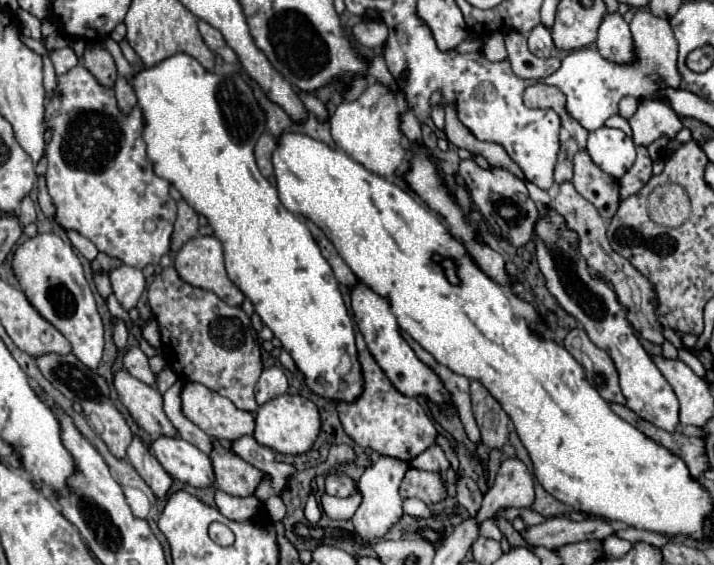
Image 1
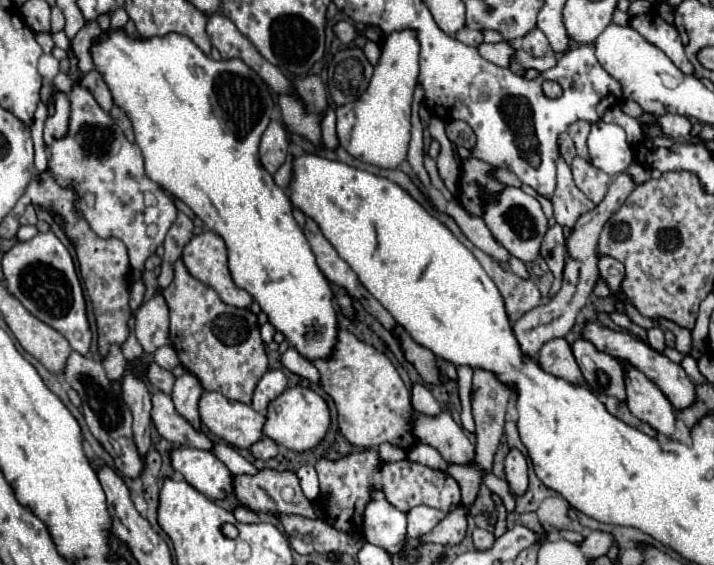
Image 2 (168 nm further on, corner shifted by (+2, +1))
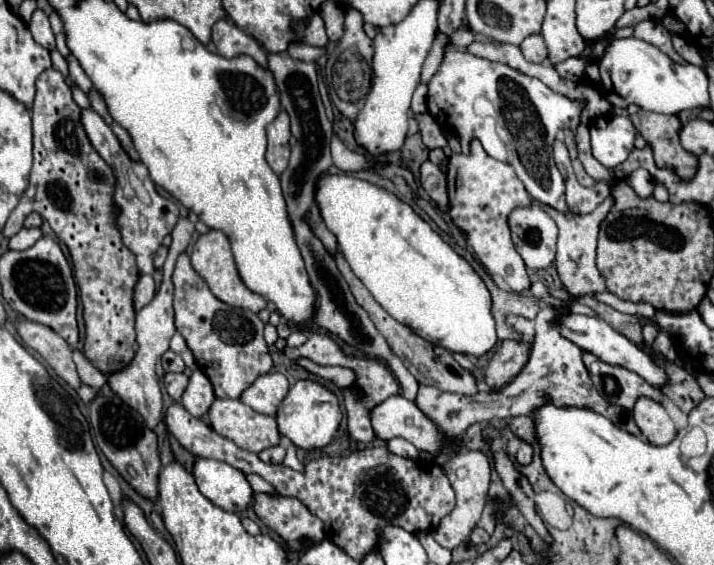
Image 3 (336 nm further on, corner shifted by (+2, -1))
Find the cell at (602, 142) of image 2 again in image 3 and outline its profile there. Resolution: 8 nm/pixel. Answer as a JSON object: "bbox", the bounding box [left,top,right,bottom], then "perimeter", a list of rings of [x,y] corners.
{"bbox":[589,115,635,169],"perimeter":[[[601,115],[589,125],[593,157],[607,169],[615,169],[633,149],[635,127],[629,117]]]}

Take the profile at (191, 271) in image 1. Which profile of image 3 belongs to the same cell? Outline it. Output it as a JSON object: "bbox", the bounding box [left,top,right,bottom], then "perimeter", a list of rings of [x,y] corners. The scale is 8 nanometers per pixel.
{"bbox":[189,231,267,313],"perimeter":[[[209,231],[209,233],[201,235],[201,237],[195,241],[189,257],[191,257],[193,269],[205,279],[205,283],[209,285],[209,289],[213,291],[213,295],[215,295],[217,299],[221,299],[223,303],[233,305],[233,307],[241,307],[241,309],[249,309],[249,311],[255,311],[255,313],[259,313],[259,311],[267,305],[267,301],[265,301],[261,295],[249,291],[249,289],[243,285],[243,281],[241,281],[241,277],[239,277],[239,273],[237,273],[233,255],[231,255],[229,239],[227,239],[221,231]]]}

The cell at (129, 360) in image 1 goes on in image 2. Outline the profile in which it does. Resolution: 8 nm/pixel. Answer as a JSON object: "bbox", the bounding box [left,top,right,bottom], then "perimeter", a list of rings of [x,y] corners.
{"bbox":[147,363,175,393],"perimeter":[[[151,363],[151,365],[149,365],[147,379],[149,379],[149,383],[151,383],[153,387],[157,387],[157,389],[163,391],[163,393],[171,393],[173,383],[175,383],[173,373],[167,371],[167,369],[161,369],[157,363]]]}

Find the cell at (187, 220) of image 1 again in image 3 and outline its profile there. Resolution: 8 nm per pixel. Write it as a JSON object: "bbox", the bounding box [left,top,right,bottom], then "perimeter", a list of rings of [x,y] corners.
{"bbox":[109,219,195,429],"perimeter":[[[179,219],[171,237],[173,237],[173,243],[169,247],[169,255],[167,255],[167,261],[163,265],[163,281],[161,281],[161,287],[159,291],[155,293],[153,301],[147,303],[139,313],[137,313],[137,325],[135,325],[135,331],[137,331],[137,343],[139,343],[139,349],[133,357],[133,361],[123,367],[121,371],[109,375],[109,387],[133,409],[137,409],[147,427],[153,429],[159,421],[161,421],[161,415],[163,415],[163,399],[161,399],[161,387],[159,387],[159,379],[155,375],[155,363],[157,359],[169,349],[169,341],[171,337],[175,335],[175,325],[173,325],[173,283],[171,283],[171,275],[173,275],[173,267],[175,267],[175,261],[181,253],[187,251],[189,247],[189,241],[191,241],[191,235],[195,231],[195,225],[189,221],[189,219]]]}

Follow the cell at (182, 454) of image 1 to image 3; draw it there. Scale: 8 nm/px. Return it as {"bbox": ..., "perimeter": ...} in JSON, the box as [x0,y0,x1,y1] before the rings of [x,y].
{"bbox":[193,457,253,513],"perimeter":[[[197,457],[193,463],[193,477],[199,491],[225,511],[239,513],[253,501],[253,489],[245,473],[227,463]]]}

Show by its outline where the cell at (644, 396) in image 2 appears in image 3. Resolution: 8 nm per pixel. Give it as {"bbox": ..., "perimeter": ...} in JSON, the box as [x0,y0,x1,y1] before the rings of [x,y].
{"bbox":[633,397,677,445],"perimeter":[[[639,397],[635,401],[633,415],[635,415],[637,427],[653,445],[667,445],[675,439],[677,435],[675,425],[669,419],[667,411],[661,407],[661,403],[649,397]]]}

